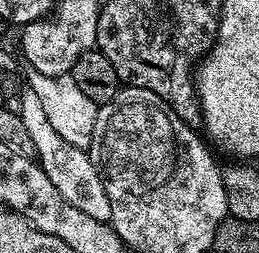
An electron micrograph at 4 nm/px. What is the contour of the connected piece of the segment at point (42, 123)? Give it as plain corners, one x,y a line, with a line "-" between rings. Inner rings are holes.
28,86
22,87
17,113
21,116
21,122
27,129
29,138
33,141
36,162
39,163
39,167
45,172
45,176
52,182
57,192
60,192
61,196
73,205
73,208
85,213
85,216
110,223
112,208
98,167
90,153
84,148
73,146
57,134
52,122
43,111
43,102

